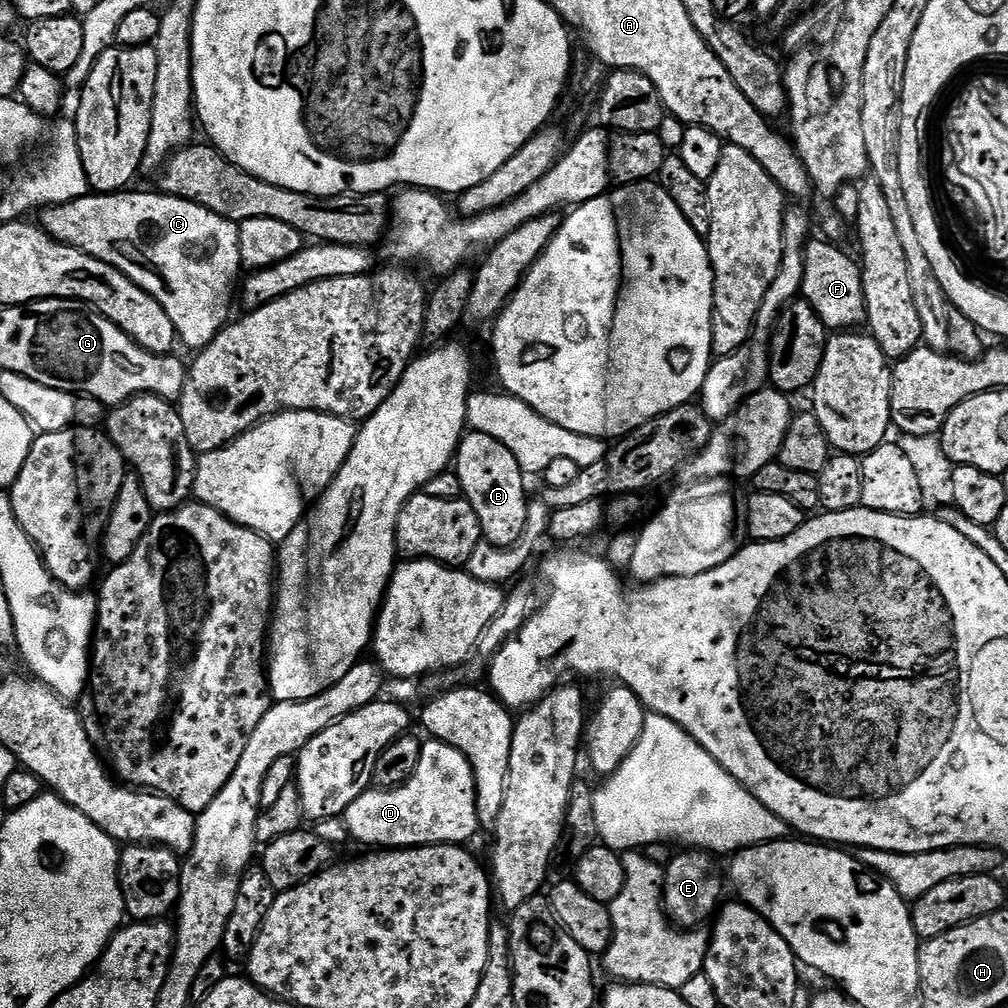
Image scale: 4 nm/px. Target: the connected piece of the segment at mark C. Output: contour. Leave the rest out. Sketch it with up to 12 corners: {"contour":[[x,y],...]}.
{"contour":[[153,192],[39,227],[114,266],[204,348],[229,323],[239,227]]}

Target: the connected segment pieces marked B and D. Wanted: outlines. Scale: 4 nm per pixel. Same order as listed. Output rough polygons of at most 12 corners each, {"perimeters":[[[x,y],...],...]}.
{"perimeters":[[[465,431],[454,471],[499,548],[524,539],[525,469],[498,438]],[[423,741],[418,770],[344,811],[372,850],[467,845],[481,831],[470,762]]]}

